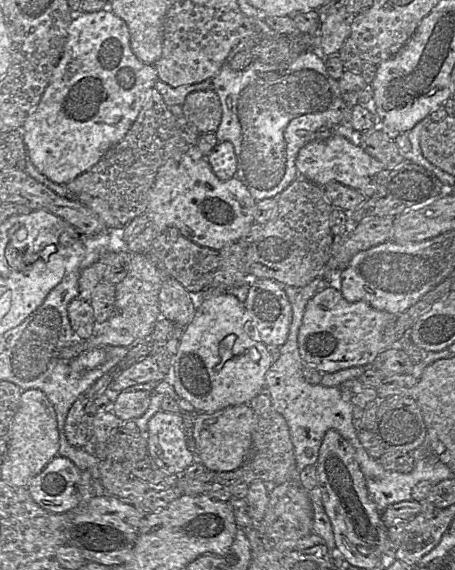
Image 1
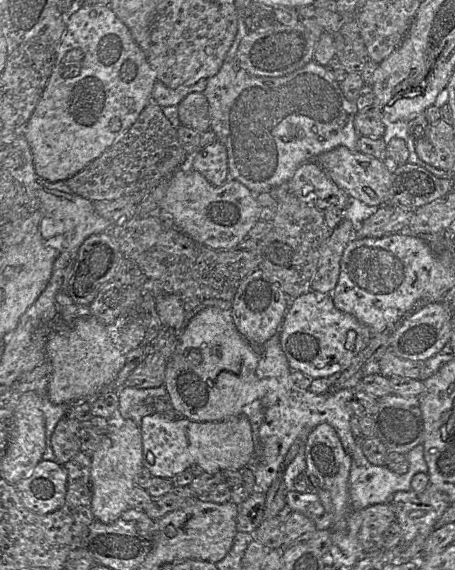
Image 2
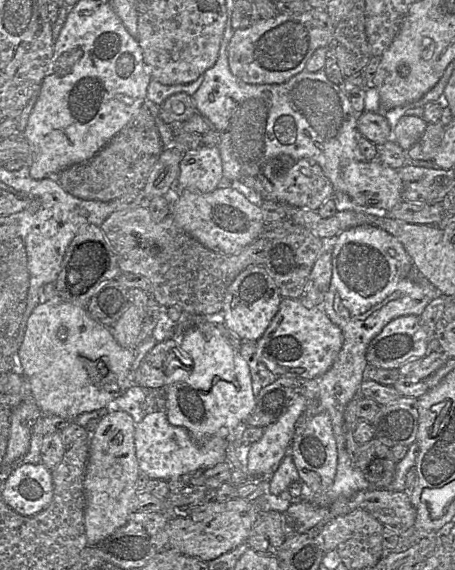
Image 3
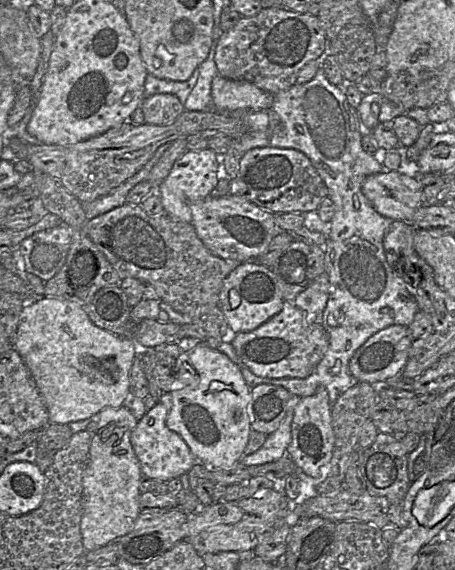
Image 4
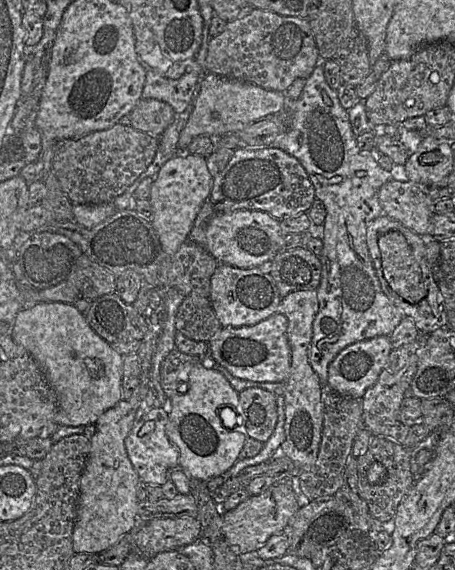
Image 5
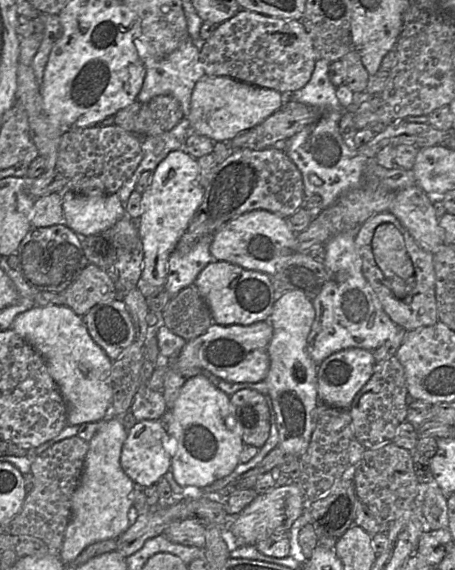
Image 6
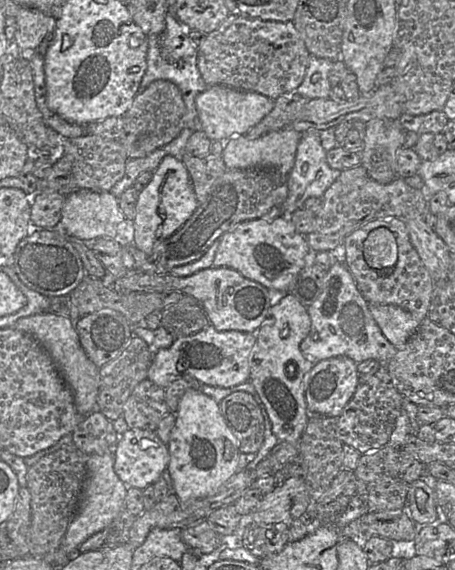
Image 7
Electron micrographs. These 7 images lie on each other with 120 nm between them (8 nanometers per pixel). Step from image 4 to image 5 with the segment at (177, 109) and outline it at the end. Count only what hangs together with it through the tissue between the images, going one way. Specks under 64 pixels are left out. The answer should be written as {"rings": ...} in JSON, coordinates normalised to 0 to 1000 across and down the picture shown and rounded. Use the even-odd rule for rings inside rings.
{"rings":[[[310,172],[284,200],[290,223],[338,240],[349,240],[385,205],[374,182],[334,172]]]}

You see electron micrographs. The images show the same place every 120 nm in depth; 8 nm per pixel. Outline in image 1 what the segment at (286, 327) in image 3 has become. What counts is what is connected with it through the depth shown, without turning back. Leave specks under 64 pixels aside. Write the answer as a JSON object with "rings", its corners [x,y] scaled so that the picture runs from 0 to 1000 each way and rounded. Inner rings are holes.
{"rings":[[[716,504],[675,530],[657,574],[653,602],[668,640],[686,640],[708,654],[815,642],[829,623],[848,614],[844,581],[870,558],[802,528],[765,530],[745,507]]]}

